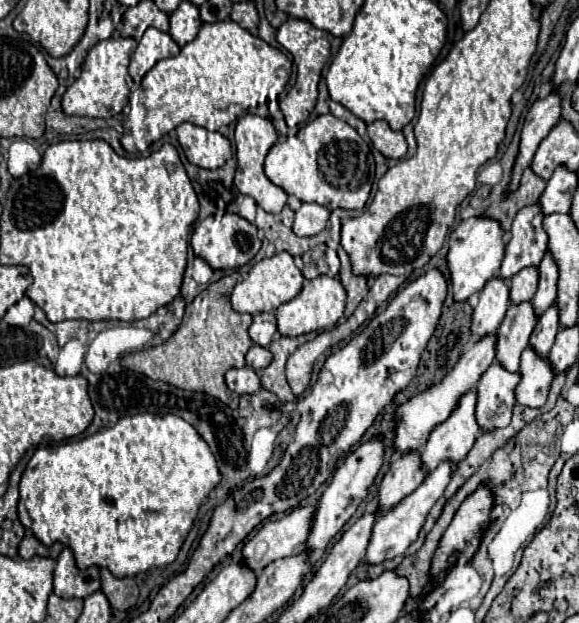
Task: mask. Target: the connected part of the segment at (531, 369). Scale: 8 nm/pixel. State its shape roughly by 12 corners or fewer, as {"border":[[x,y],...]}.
{"border":[[535,349],[521,355],[515,399],[543,407],[557,373]]}

